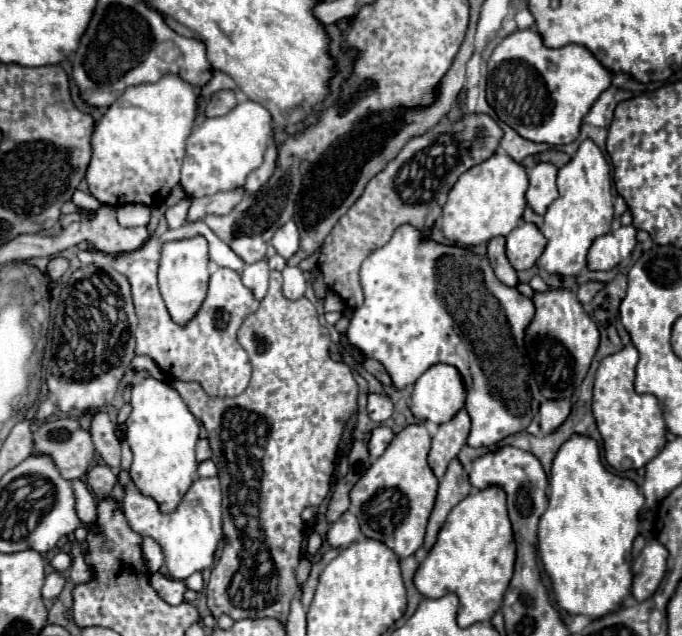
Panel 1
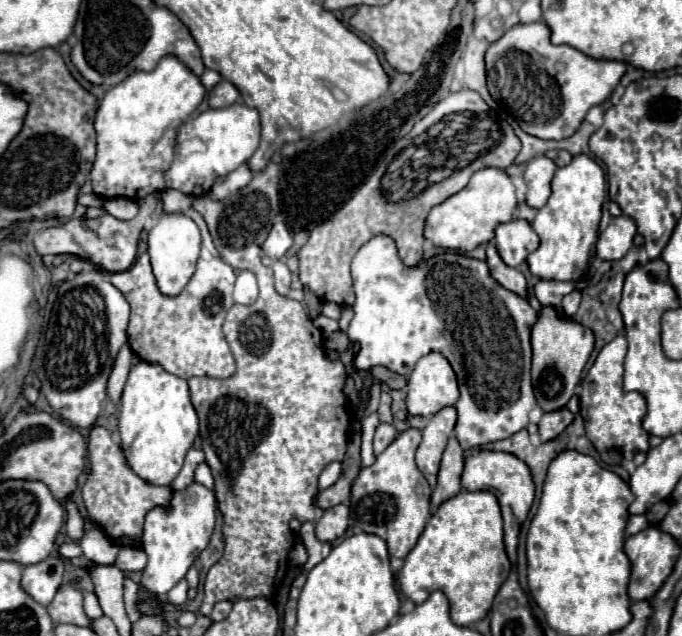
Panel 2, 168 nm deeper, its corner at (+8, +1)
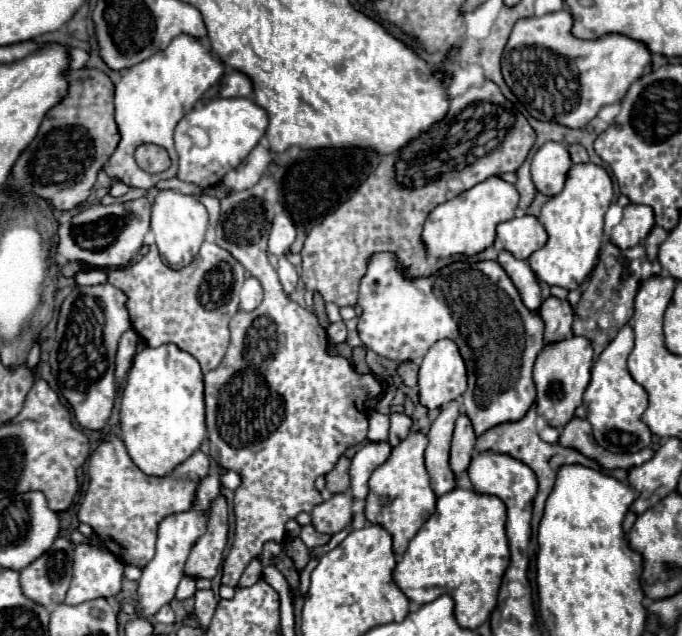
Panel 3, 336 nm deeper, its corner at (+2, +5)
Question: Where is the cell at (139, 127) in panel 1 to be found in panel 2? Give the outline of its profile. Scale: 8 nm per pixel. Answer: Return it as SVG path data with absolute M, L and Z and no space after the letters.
M167 54L161 58L161 62L151 72L137 70L127 80L123 80L119 86L113 86L105 98L99 102L97 118L95 118L95 130L97 130L97 158L91 168L91 184L93 192L107 200L107 198L131 198L131 200L143 200L149 194L165 190L165 178L163 172L173 162L173 148L177 144L177 126L187 120L189 114L197 110L205 96L205 86L201 84L201 78L191 72L179 58L173 54Z

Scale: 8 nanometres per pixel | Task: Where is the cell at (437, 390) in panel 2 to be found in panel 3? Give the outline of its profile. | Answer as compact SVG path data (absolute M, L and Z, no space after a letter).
M453 340L435 342L419 368L419 404L433 410L461 396L467 388L465 362Z

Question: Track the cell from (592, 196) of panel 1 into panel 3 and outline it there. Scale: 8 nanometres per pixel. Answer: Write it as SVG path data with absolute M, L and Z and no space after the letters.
M593 162L573 164L567 172L563 190L549 198L541 210L541 224L545 226L549 240L543 248L529 256L529 266L535 276L549 286L561 286L575 290L589 276L603 240L603 216L613 200L613 184L603 166Z

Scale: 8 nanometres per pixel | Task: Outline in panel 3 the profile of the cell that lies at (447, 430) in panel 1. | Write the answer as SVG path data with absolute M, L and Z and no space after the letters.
M457 402L445 404L427 434L429 446L425 450L425 468L431 476L431 486L437 496L443 496L455 488L455 478L449 468L449 442L459 414L461 412Z

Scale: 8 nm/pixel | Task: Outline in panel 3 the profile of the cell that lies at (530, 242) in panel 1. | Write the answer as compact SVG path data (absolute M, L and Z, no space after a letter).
M525 214L521 218L501 222L497 226L497 238L503 242L503 248L517 260L527 260L547 242L547 232L535 216Z

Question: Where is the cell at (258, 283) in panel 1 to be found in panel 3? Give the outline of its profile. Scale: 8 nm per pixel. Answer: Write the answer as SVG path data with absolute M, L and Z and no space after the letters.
M247 278L241 288L241 310L255 310L263 300L263 288L257 278Z

